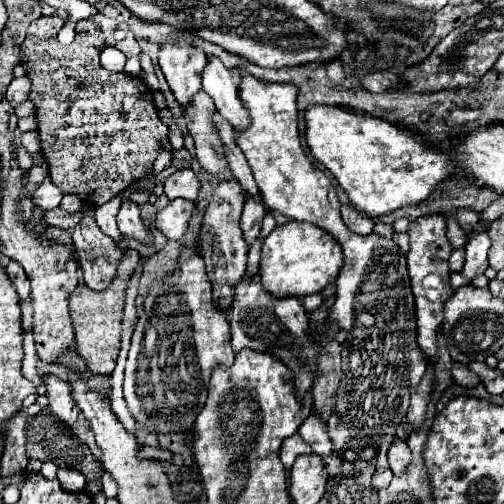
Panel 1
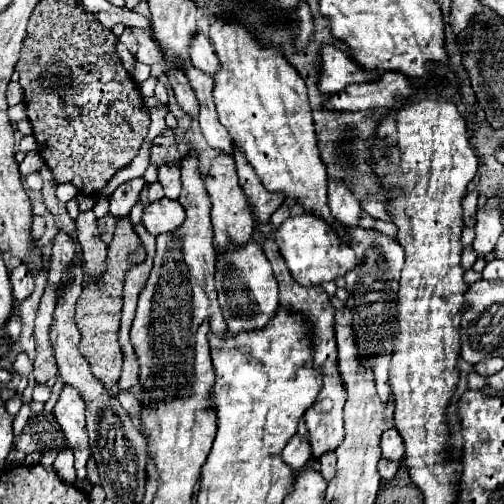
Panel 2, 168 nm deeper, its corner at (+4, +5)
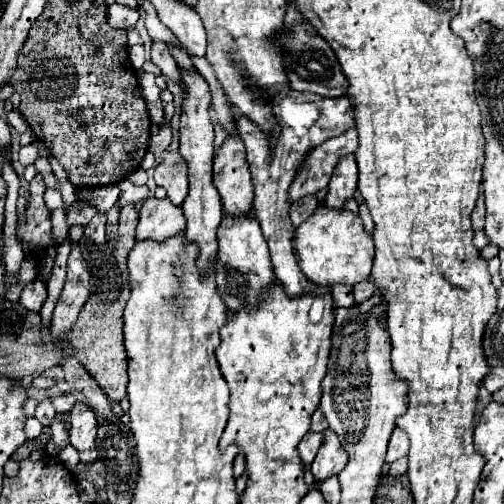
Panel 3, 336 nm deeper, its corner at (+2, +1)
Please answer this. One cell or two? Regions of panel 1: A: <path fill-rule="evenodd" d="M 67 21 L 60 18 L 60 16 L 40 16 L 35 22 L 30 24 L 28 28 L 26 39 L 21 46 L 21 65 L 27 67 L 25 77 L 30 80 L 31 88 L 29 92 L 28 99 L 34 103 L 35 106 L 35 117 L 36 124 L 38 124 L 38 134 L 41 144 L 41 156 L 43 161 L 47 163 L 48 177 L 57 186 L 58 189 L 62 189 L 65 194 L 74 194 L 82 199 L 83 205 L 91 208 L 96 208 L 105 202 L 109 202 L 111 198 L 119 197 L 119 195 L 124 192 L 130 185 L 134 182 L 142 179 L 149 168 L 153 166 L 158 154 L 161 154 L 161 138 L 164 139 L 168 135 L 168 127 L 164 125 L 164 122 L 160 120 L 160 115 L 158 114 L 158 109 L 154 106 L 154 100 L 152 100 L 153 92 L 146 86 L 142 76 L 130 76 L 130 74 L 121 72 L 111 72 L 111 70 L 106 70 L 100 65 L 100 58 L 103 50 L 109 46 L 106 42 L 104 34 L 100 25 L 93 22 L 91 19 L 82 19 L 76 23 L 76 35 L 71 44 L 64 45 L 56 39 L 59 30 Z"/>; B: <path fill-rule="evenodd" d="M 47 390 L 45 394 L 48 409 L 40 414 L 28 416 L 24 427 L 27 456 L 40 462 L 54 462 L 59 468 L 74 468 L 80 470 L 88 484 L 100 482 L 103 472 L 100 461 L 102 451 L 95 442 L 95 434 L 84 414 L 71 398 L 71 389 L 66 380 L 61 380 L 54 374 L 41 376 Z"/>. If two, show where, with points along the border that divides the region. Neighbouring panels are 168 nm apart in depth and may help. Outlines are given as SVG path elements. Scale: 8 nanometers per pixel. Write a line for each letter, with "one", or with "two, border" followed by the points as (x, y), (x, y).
A: one
B: two, border (49, 408), (75, 434), (99, 460)

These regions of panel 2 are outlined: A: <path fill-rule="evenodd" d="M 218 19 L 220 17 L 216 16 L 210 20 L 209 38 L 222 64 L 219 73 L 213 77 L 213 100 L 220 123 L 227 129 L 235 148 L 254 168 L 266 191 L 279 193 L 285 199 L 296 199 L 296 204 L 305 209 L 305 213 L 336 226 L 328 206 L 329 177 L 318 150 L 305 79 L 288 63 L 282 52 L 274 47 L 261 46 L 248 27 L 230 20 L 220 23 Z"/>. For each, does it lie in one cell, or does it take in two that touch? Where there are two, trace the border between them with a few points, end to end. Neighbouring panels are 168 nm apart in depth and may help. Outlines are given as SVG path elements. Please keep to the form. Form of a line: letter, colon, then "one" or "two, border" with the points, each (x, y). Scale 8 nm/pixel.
A: one

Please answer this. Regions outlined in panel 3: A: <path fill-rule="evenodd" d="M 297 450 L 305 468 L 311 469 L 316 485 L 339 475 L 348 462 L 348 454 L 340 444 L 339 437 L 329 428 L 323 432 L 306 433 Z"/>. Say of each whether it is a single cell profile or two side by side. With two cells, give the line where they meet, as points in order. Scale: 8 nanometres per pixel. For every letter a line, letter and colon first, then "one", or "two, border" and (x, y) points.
A: two, border (323, 432), (322, 443), (310, 467)

